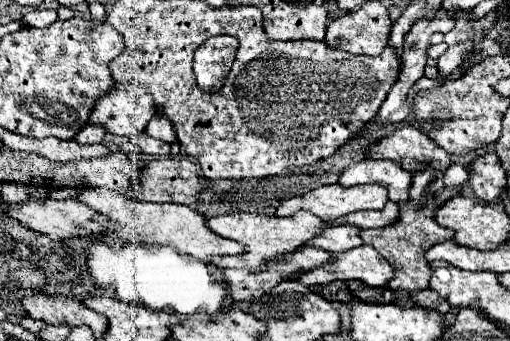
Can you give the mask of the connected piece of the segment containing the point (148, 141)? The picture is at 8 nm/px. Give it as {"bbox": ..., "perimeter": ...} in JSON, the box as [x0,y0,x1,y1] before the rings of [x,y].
{"bbox":[130,131,170,157],"perimeter":[[[144,131],[142,135],[134,135],[134,139],[130,139],[130,141],[134,141],[134,143],[144,151],[144,153],[160,155],[160,157],[170,155],[170,145],[168,145],[166,141],[160,141],[160,139],[150,137],[146,131]]]}

